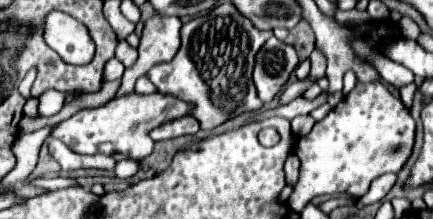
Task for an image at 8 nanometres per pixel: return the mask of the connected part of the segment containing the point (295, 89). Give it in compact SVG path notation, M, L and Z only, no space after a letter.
M297 80L295 84L289 84L289 88L281 94L281 104L287 104L287 102L291 102L291 100L295 100L295 98L299 98L299 96L303 96L303 92L309 88L309 86L313 86L317 80Z

